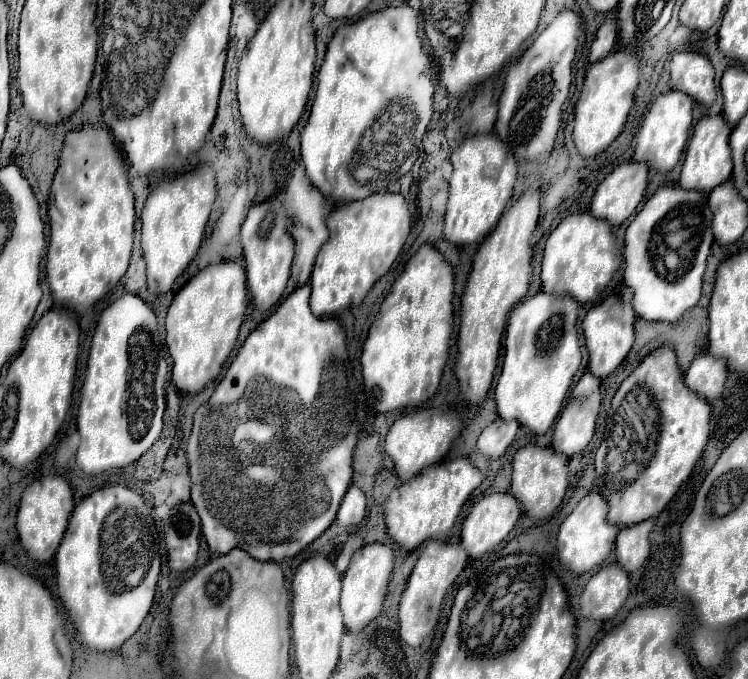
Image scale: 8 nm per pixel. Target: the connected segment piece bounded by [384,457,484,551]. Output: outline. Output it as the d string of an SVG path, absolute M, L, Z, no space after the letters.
M466 457L442 461L424 469L418 477L390 493L384 507L388 537L404 551L414 551L430 537L444 537L452 529L464 501L482 481L484 475Z

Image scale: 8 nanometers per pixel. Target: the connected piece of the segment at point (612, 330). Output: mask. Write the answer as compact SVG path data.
M620 287L616 293L612 293L608 299L604 299L600 305L592 307L582 321L586 349L590 353L588 369L590 369L590 373L594 373L600 379L604 379L616 371L616 367L626 359L626 355L634 343L636 313L634 313L630 301L632 301L632 291L628 287Z

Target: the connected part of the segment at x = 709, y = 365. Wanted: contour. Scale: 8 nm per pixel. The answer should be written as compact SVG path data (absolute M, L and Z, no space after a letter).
M702 351L684 373L684 383L690 391L700 395L706 401L714 401L722 395L726 383L726 363L724 359L712 357L708 351Z

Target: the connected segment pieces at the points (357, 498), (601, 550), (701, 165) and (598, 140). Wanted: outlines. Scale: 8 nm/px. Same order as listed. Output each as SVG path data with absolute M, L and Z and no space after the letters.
M352 485L348 489L348 493L344 495L344 501L340 505L336 523L338 525L356 525L364 519L364 515L366 515L366 497L360 491L360 487Z
M592 491L576 505L576 509L560 525L556 549L558 549L560 563L568 571L582 575L582 573L588 573L588 571L600 567L608 559L610 551L614 549L614 541L616 541L616 535L620 529L606 521L606 513L608 513L606 499L598 491Z
M722 115L702 117L694 125L688 147L686 147L684 163L682 163L682 175L680 175L680 183L678 183L680 187L708 193L708 191L712 191L712 187L718 187L720 183L724 183L724 179L730 179L730 175L732 175L732 153L728 147L730 133L732 133L732 129Z
M614 51L608 55L608 59L602 59L588 69L580 99L574 109L574 131L572 131L574 145L582 157L596 157L622 133L628 111L634 103L638 77L640 77L638 57L628 51Z

